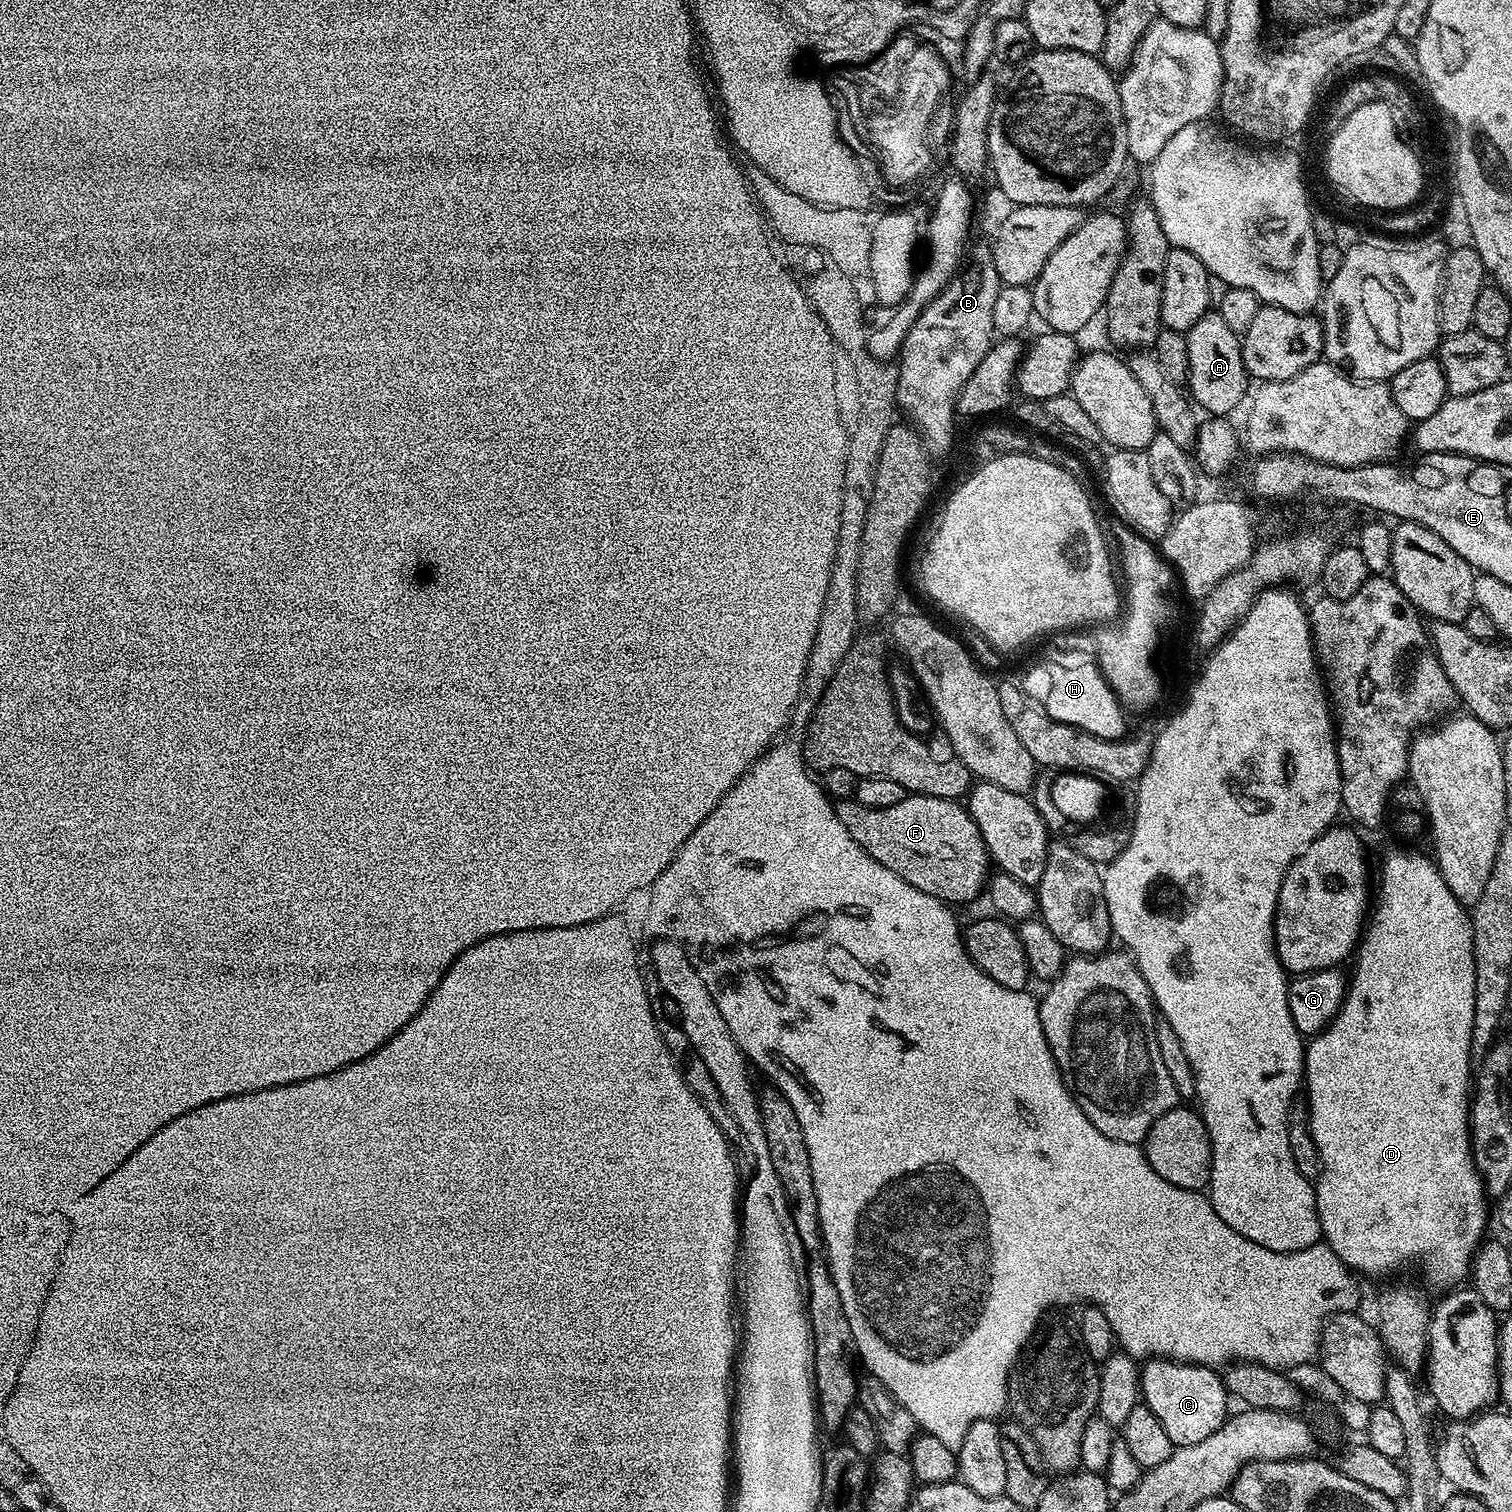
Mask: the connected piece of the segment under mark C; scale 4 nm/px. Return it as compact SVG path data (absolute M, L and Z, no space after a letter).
M1153 1358L1140 1368L1142 1403L1158 1417L1176 1448L1194 1446L1218 1431L1230 1415L1228 1389L1221 1373L1205 1364L1182 1364L1178 1360Z

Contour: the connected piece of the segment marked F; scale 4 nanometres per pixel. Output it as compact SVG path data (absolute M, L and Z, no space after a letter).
M909 794L902 798L902 802L885 808L862 806L855 798L836 800L835 806L838 822L846 826L846 834L850 834L850 838L854 838L854 842L858 842L858 846L862 846L862 850L866 850L866 854L874 858L874 862L882 862L886 870L894 870L894 874L910 882L910 886L944 901L949 906L964 904L967 900L974 899L979 892L981 895L985 891L990 877L988 847L974 818L960 800Z

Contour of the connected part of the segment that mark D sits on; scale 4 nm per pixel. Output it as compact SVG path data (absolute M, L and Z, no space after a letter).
M1392 852L1384 860L1384 877L1380 880L1380 897L1375 897L1374 907L1370 912L1370 923L1363 933L1355 953L1356 969L1346 984L1344 1001L1338 1010L1338 1014L1330 1023L1322 1029L1316 1036L1307 1041L1304 1054L1304 1070L1306 1073L1306 1103L1308 1106L1308 1125L1312 1127L1312 1137L1318 1146L1318 1154L1322 1158L1322 1170L1319 1180L1315 1181L1316 1189L1316 1209L1320 1219L1320 1234L1323 1243L1328 1245L1328 1251L1338 1254L1347 1268L1351 1268L1357 1274L1365 1272L1368 1276L1384 1276L1387 1272L1392 1272L1395 1268L1400 1268L1403 1264L1412 1264L1417 1260L1424 1264L1424 1276L1432 1284L1437 1284L1440 1290L1451 1290L1461 1283L1460 1280L1469 1275L1472 1258L1477 1248L1485 1239L1484 1227L1488 1224L1488 1204L1484 1191L1484 1180L1480 1177L1480 1171L1476 1168L1475 1161L1472 1160L1472 1137L1470 1135L1470 1073L1473 1071L1472 1062L1472 1031L1474 1030L1474 938L1472 937L1472 917L1469 909L1461 904L1460 900L1450 892L1450 886L1442 878L1440 868L1436 865L1435 859L1431 855L1423 856L1420 852Z

